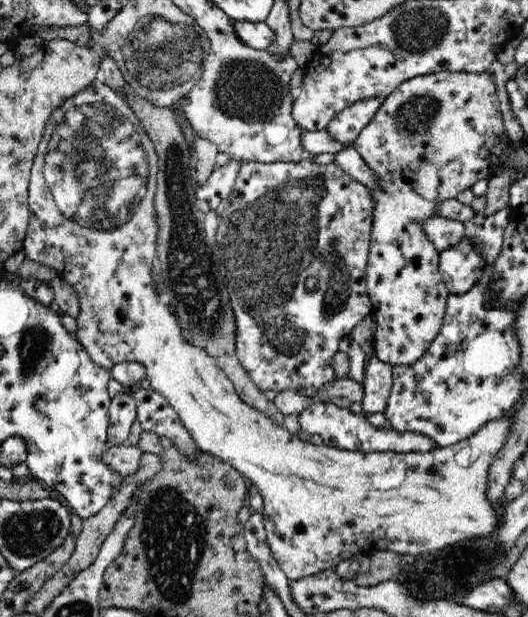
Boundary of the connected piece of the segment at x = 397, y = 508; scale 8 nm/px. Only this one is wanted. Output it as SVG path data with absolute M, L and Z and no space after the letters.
M97 78L97 81L91 87L65 99L60 108L54 110L47 120L43 137L37 149L38 153L36 153L31 169L28 189L30 219L28 221L28 231L22 243L22 252L26 258L53 267L57 271L58 276L70 282L72 288L78 293L80 315L75 318L78 324L78 331L74 335L76 340L80 342L80 345L84 347L84 351L88 352L88 358L99 367L104 367L110 371L116 365L124 364L125 362L136 362L144 365L146 377L150 380L152 390L154 393L161 393L167 398L168 403L176 410L180 422L190 433L198 449L220 458L224 463L230 464L236 471L250 479L252 485L260 492L263 499L261 513L270 551L274 559L279 563L280 568L284 571L284 574L292 581L306 578L331 568L335 569L337 563L351 557L371 556L375 551L393 551L414 557L422 556L424 553L433 553L438 549L442 549L442 547L446 547L446 545L454 545L454 543L464 541L464 539L484 539L484 537L496 536L496 528L500 527L498 523L500 523L502 513L499 511L499 507L494 507L490 504L490 500L488 500L486 495L488 471L495 455L503 448L507 436L510 435L510 427L512 427L510 415L486 423L475 435L468 437L468 439L463 439L448 447L439 446L429 452L396 453L395 451L379 451L366 453L343 450L327 446L326 444L315 445L311 442L302 441L296 434L292 434L279 424L276 424L263 411L252 408L247 403L244 403L236 393L231 380L218 368L216 360L212 356L208 356L208 352L202 350L202 348L195 347L190 341L183 339L183 329L180 328L179 321L172 314L172 309L166 303L165 297L160 297L160 293L156 290L155 281L153 281L151 276L151 269L158 262L156 238L159 227L156 221L154 203L157 186L157 153L154 144L143 128L141 121L133 112L133 109L124 98L114 93L111 89L100 81L100 78Z

